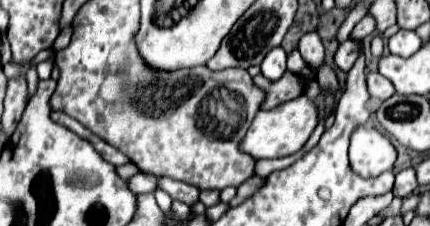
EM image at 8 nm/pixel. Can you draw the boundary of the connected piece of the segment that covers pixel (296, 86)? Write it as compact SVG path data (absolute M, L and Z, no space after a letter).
M285 71L283 79L277 79L275 83L267 81L263 73L259 73L253 81L255 81L257 87L261 87L267 93L267 97L263 101L263 107L277 107L277 105L281 105L285 101L291 101L291 99L299 97L303 93L303 89L305 89L299 75L295 75L291 71Z

